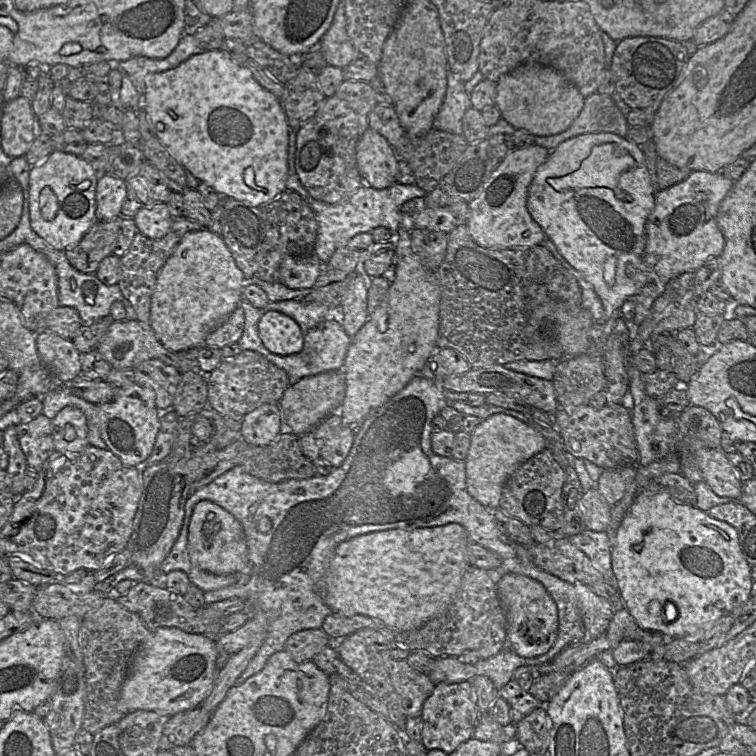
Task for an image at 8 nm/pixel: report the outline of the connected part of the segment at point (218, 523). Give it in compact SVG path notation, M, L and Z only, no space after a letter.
M210 500L198 502L193 509L188 526L188 552L194 565L217 575L241 572L248 563L248 549L241 524L231 513Z

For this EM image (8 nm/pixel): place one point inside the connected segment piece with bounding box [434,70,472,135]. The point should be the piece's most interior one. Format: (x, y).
(457, 101)

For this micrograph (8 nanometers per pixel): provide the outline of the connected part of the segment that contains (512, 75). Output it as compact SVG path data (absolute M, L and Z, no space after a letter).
M526 63L500 77L495 105L515 129L525 129L535 136L552 136L567 130L578 117L585 98L562 73L538 63Z

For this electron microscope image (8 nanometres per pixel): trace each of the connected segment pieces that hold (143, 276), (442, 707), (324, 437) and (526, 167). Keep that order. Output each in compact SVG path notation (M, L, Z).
M185 217L173 218L169 232L159 240L151 240L138 232L128 251L121 258L121 278L118 286L123 296L131 303L140 322L150 322L151 299L157 276L185 234L202 229L203 226Z
M469 681L454 684L439 683L423 704L421 743L428 751L438 749L451 755L462 743L473 737L480 716L476 693Z
M339 411L332 413L314 430L322 458L339 467L347 458L355 439L355 432L343 425Z
M537 144L516 148L495 167L470 206L467 226L473 240L484 248L526 248L541 244L546 235L527 207L528 190L537 169L550 151Z

